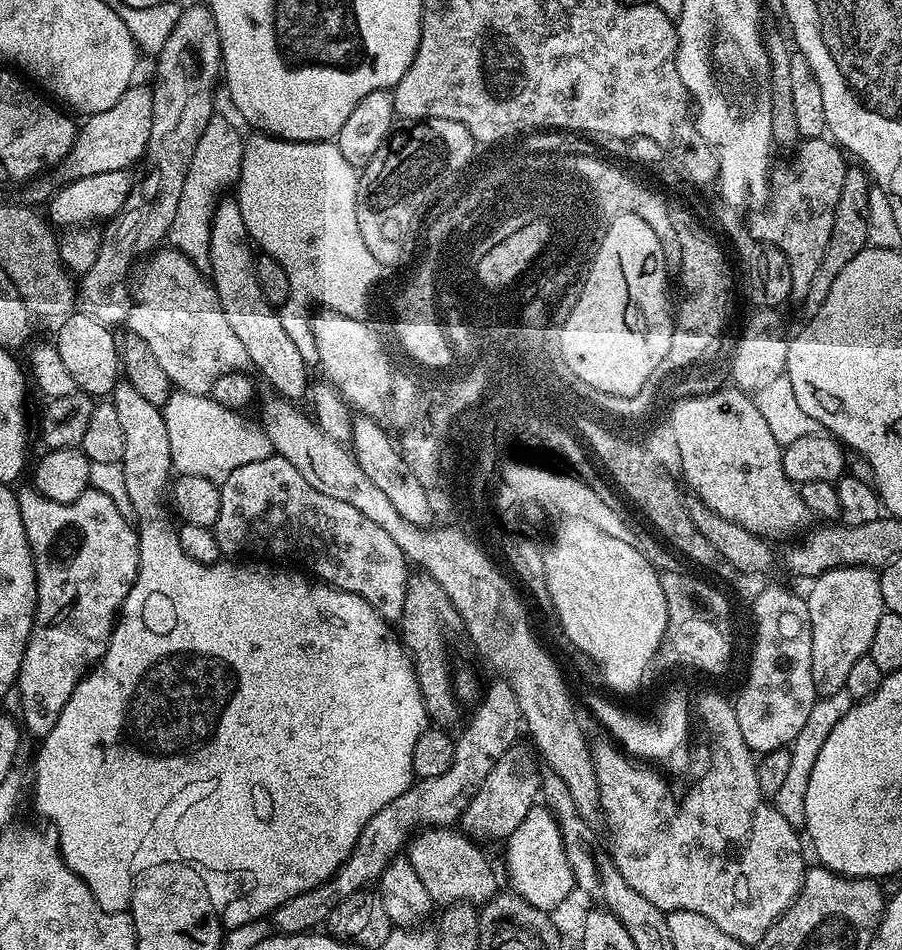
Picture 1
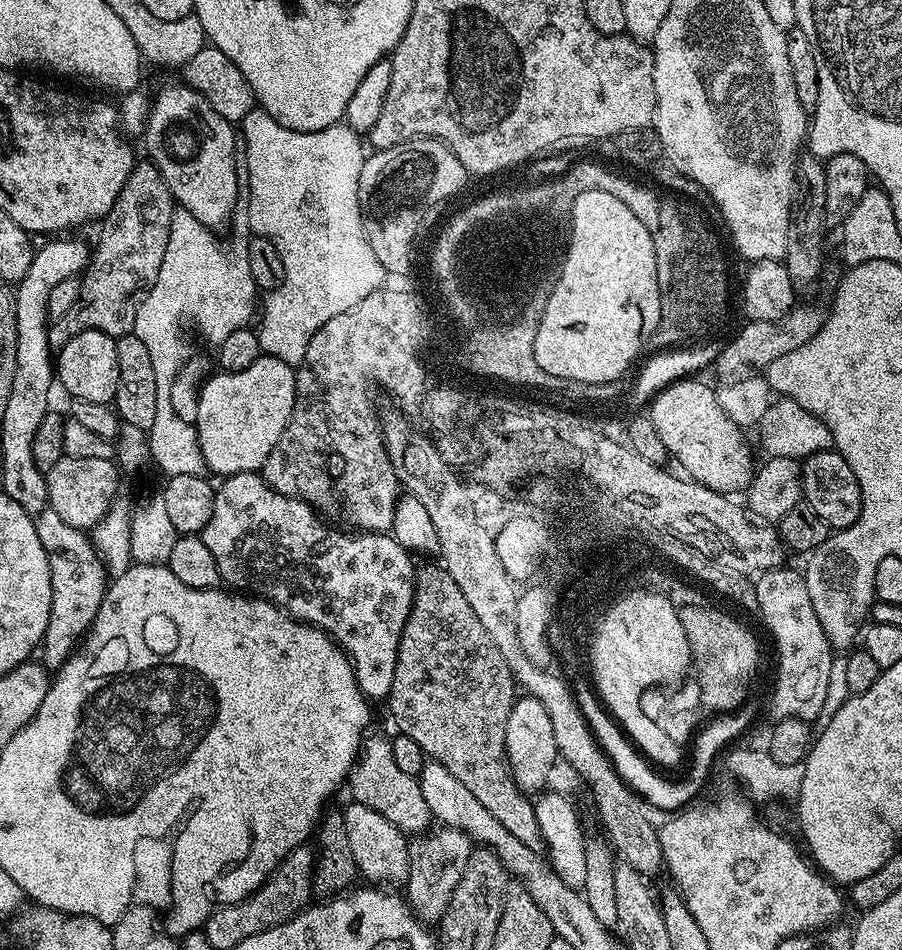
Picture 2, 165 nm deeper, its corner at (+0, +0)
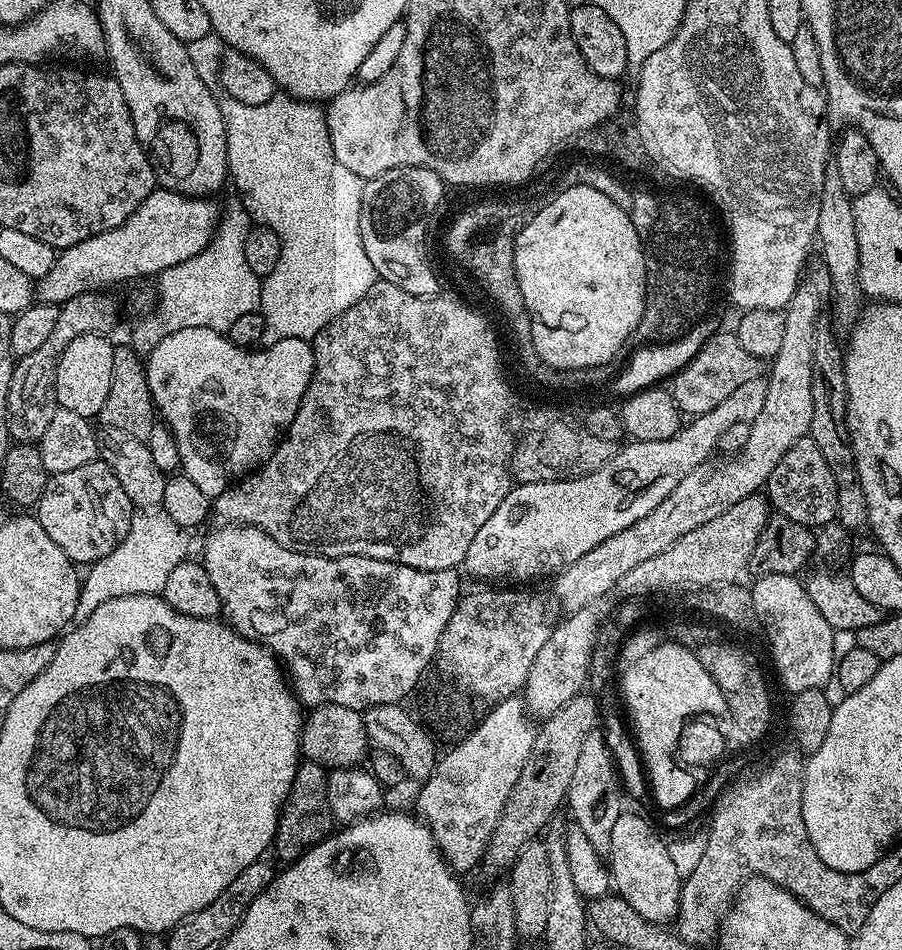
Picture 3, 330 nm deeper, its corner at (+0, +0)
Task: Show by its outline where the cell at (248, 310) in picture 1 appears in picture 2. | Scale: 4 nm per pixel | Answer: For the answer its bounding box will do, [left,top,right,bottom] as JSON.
[142,82,242,230]

